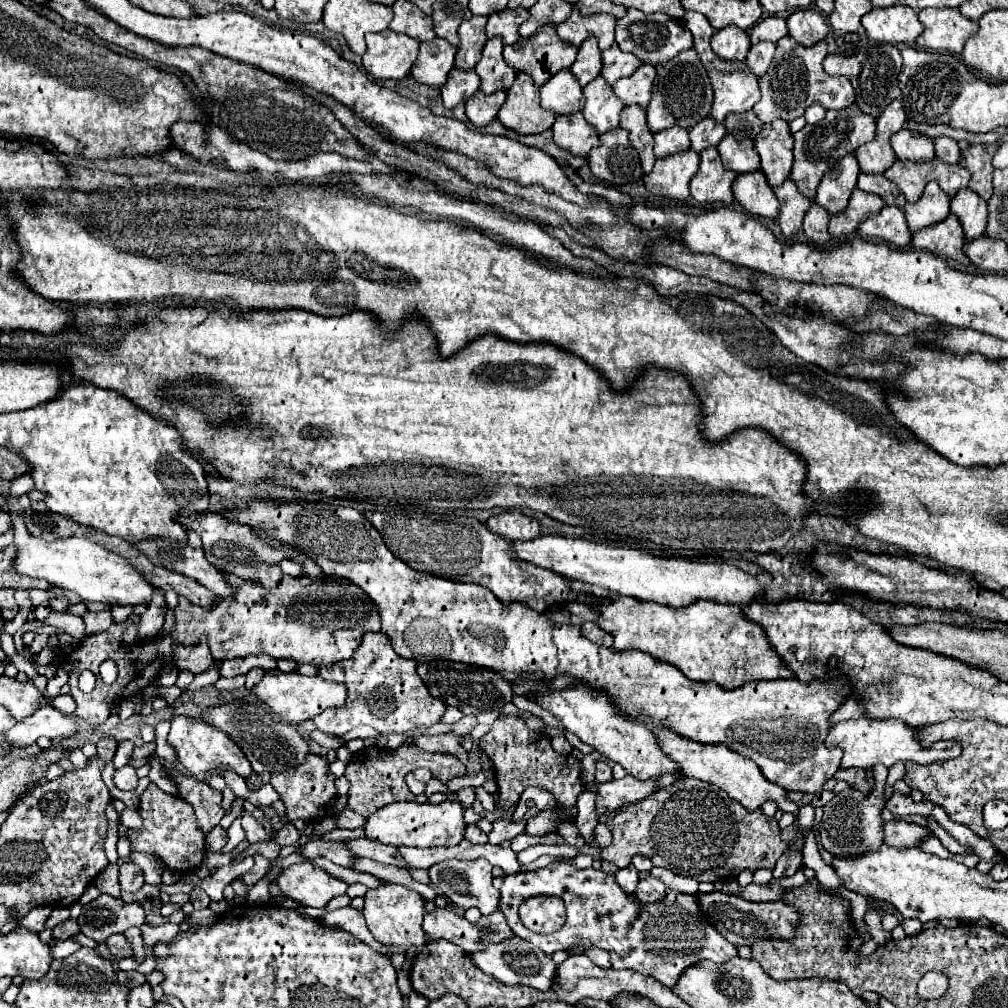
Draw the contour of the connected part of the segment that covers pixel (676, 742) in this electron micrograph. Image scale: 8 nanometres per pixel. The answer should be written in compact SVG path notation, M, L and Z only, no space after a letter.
M651 727L651 729L653 729L653 733L657 733L659 745L663 745L661 749L681 767L681 771L683 771L685 777L703 779L703 781L707 781L707 783L717 785L719 789L727 791L731 799L743 803L745 809L757 811L757 809L761 809L761 805L767 803L767 801L773 801L773 803L777 803L777 807L779 807L779 803L787 799L787 789L783 789L783 787L779 787L779 785L767 781L767 779L763 777L763 773L759 771L759 767L757 767L751 759L747 759L747 757L743 757L743 755L727 749L725 745L701 745L701 743L697 743L697 741L679 737L679 735L671 733L671 731L665 729L665 727L661 727L661 729L659 729L659 727Z

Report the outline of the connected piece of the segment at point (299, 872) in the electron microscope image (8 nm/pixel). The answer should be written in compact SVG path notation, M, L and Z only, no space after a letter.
M313 863L291 865L273 883L279 885L287 897L309 907L325 907L333 897L345 895L349 887Z

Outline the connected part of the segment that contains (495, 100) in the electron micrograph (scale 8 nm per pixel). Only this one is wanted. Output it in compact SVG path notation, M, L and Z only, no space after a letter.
M483 91L475 93L467 103L465 103L465 113L469 117L469 121L477 127L487 125L489 121L493 121L497 117L497 111L501 109L501 105L505 103L507 93L505 91L497 91L491 95L485 95Z

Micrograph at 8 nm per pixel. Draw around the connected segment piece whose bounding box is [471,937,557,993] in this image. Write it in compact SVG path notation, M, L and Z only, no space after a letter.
M513 937L509 941L503 941L503 943L497 943L495 945L495 953L487 953L487 951L479 951L479 953L473 953L471 959L475 961L475 965L493 975L495 979L499 979L501 983L505 985L529 985L533 989L539 989L539 991L545 991L551 989L553 981L555 981L555 961L545 955L541 949L531 949L531 943L529 941L523 941L519 937Z

